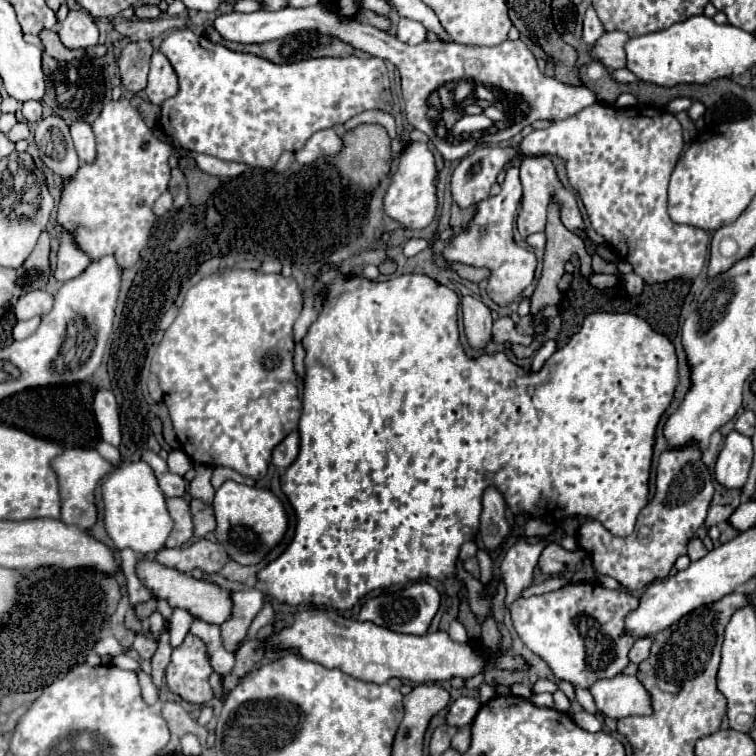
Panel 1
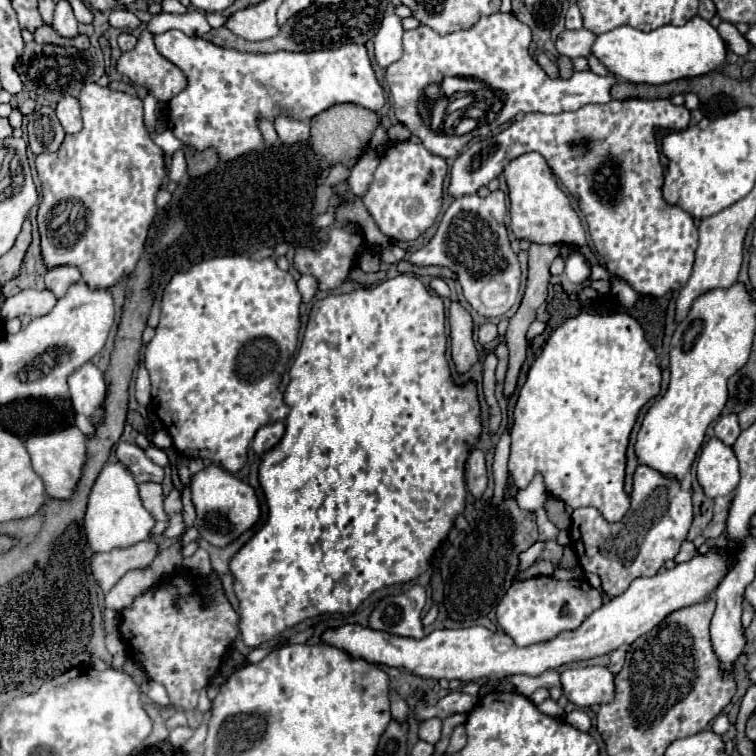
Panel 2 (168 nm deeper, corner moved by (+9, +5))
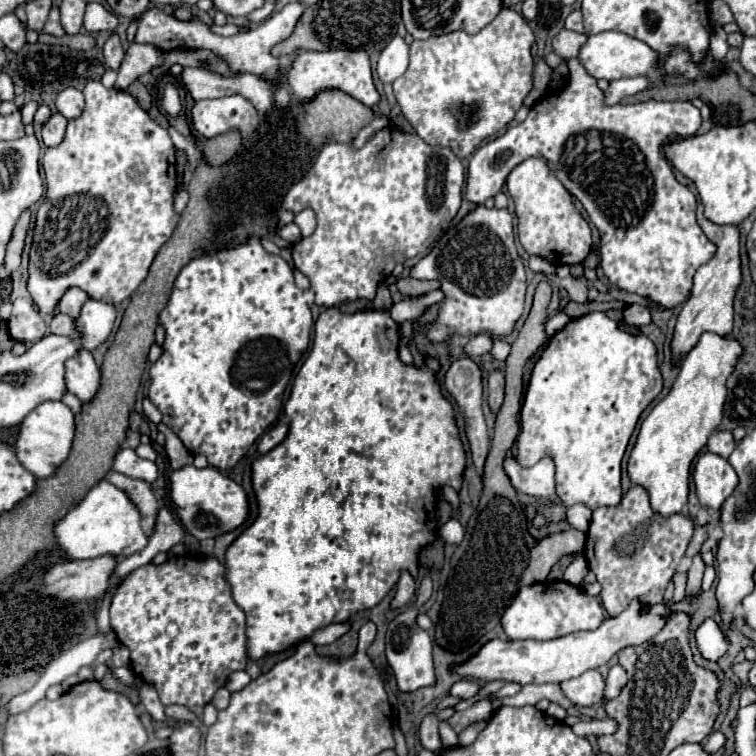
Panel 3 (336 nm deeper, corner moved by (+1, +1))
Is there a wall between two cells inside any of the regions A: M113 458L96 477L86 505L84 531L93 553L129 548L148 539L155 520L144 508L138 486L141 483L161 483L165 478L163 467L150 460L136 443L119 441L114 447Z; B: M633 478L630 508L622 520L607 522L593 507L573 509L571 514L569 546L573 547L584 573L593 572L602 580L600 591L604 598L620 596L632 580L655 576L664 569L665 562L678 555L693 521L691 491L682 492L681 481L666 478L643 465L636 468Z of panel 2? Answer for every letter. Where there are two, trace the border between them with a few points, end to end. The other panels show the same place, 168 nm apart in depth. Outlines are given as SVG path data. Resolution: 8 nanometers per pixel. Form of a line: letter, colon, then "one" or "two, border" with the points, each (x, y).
A: two, border (113, 459), (119, 461), (125, 467), (138, 485)
B: one

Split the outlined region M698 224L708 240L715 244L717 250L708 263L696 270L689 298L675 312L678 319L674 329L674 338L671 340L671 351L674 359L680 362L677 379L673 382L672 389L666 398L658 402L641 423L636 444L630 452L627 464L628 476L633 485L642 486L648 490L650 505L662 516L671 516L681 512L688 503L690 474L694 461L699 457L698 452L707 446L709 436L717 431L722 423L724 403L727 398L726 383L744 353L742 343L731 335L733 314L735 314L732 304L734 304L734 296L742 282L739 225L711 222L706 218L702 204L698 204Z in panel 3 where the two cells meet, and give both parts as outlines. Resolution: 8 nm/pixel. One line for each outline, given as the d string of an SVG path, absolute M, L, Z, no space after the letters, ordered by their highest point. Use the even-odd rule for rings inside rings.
M698 204L698 224L708 240L715 244L717 250L708 263L696 270L689 298L675 312L678 319L674 329L674 338L671 340L671 351L676 361L680 361L690 352L703 332L712 332L722 336L731 334L733 314L735 314L732 304L742 282L739 225L711 222L706 218L702 204Z
M703 332L698 343L681 358L677 379L666 398L658 402L640 426L628 459L633 485L648 490L650 505L662 516L681 512L688 503L690 474L695 459L707 446L709 436L722 423L728 377L736 369L744 348L733 335Z

